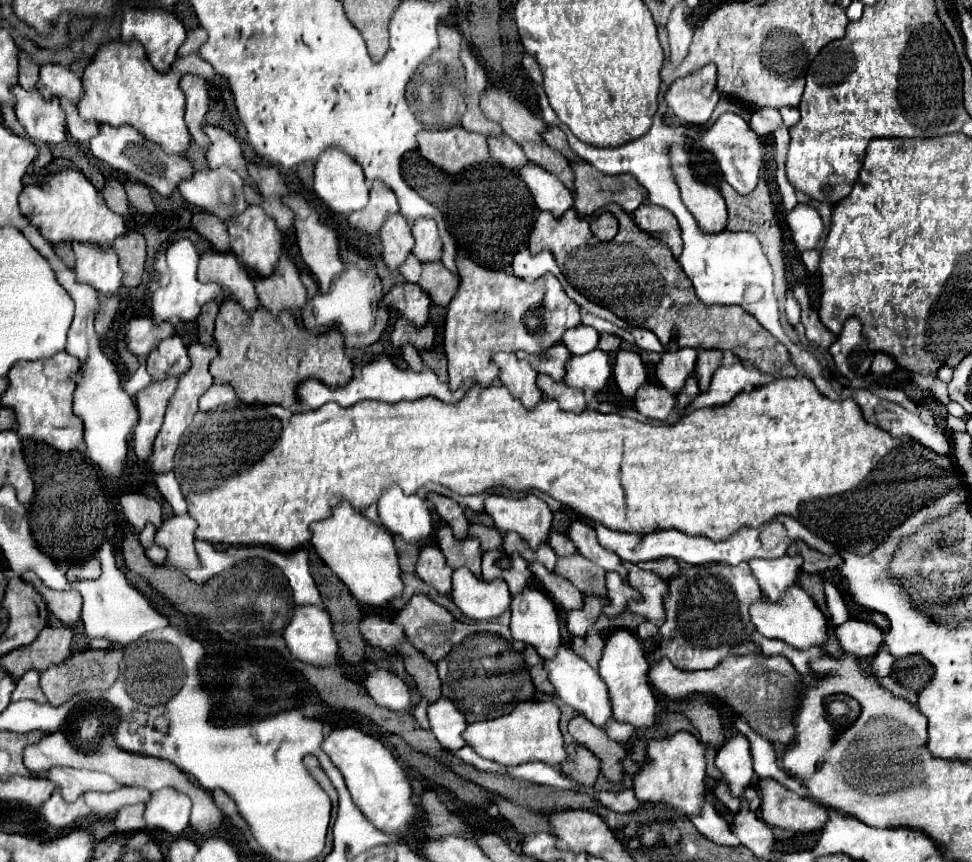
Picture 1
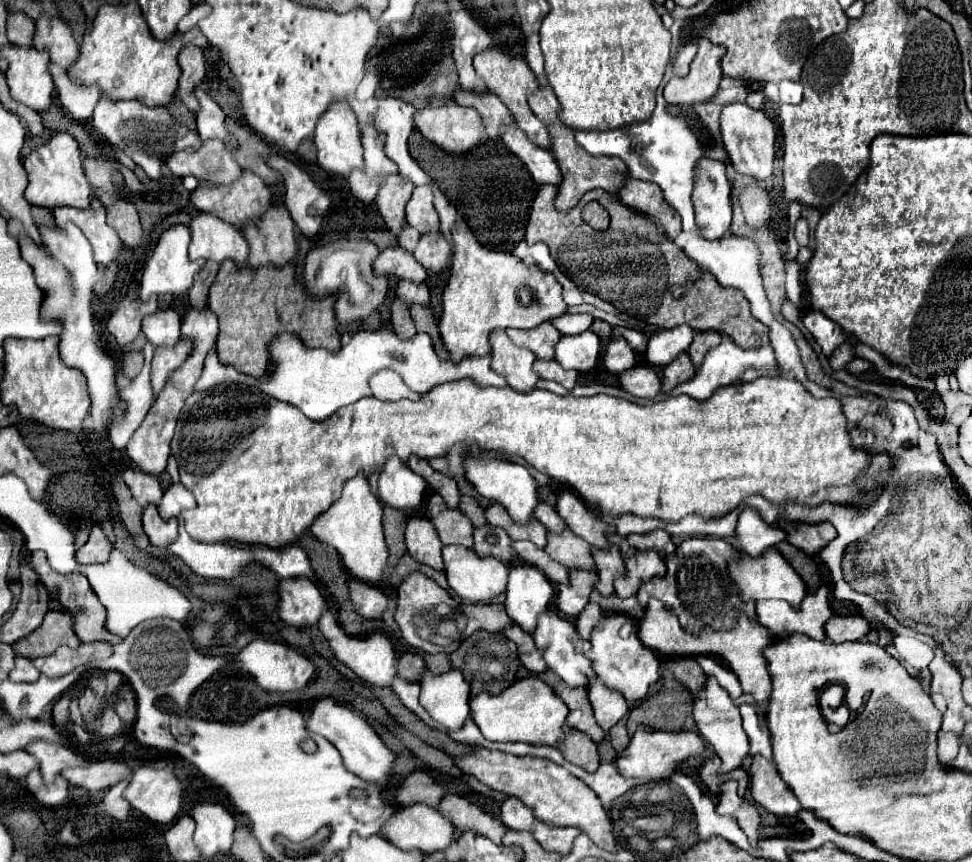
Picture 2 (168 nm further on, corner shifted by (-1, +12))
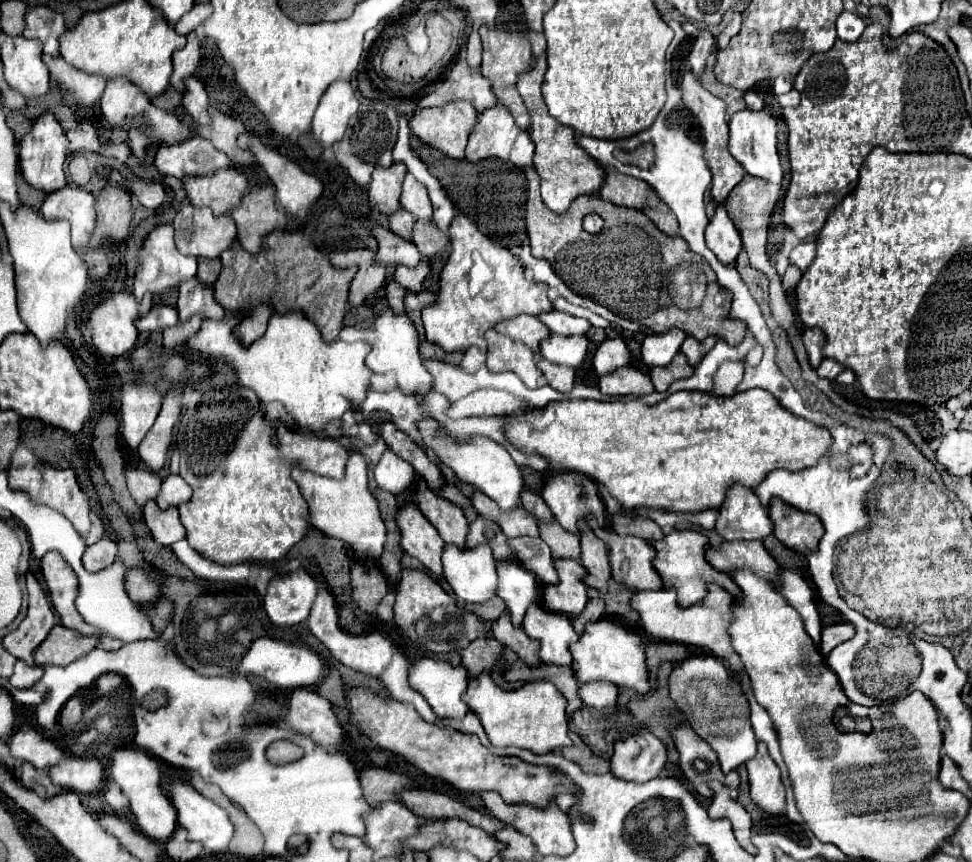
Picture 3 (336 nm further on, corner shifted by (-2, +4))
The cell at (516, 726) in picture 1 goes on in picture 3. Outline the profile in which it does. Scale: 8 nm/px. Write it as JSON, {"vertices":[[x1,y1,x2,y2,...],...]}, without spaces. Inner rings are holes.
{"vertices":[[482,674,482,678,470,680,468,690,462,698,480,718,488,740,496,748,518,746,538,754,546,754,570,744,566,698,550,682,530,682,518,690,502,690,492,682,488,674]]}

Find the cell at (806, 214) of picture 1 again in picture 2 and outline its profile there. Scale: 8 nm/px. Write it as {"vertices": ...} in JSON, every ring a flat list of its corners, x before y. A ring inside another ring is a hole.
{"vertices":[[799,218,795,224,795,238,801,246,807,246,807,242,809,242,809,228,807,228,807,222,803,218]]}

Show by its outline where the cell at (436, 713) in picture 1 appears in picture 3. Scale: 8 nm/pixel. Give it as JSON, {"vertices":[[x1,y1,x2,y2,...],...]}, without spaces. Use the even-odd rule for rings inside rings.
{"vertices":[[420,658,410,666,408,682,424,696,440,720,462,720,468,714,468,706,462,700,462,694,468,688,466,668]]}

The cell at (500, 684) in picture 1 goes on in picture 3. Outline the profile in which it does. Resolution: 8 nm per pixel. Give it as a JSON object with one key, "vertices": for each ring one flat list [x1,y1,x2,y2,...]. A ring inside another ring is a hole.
{"vertices":[[494,638,474,640,468,648,460,652,462,666,468,670,470,678,478,678,484,672,488,674,494,668,494,664,500,662,502,654,504,654,504,648]]}

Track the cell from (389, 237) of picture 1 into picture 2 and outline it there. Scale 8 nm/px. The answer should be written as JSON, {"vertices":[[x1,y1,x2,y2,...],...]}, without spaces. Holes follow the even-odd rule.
{"vertices":[[393,174,385,180,377,194,377,208,393,234,399,234,405,224,405,204,411,198,413,182,401,174]]}

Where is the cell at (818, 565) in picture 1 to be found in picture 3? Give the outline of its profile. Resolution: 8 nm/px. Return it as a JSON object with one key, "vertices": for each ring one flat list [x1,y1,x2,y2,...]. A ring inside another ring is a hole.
{"vertices":[[772,500,768,516,774,522,774,536,788,548,812,554,818,550,818,542,824,536,824,526,818,516,802,512,782,500]]}

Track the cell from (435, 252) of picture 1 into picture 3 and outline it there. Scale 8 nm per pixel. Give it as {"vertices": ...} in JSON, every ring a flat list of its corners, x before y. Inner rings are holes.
{"vertices":[[410,174,402,186,402,208,408,210,416,220,432,220,432,202,428,198,428,190]]}

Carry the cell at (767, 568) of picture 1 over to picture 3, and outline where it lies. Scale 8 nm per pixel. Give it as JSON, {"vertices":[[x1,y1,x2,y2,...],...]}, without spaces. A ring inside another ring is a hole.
{"vertices":[[736,484,730,488,726,502,720,508,716,532,728,540,764,540,774,530,768,512,762,508,758,496]]}

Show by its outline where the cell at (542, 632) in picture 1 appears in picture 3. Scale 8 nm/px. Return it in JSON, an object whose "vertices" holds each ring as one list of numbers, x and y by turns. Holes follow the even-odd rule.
{"vertices":[[512,560,498,562,498,578,498,596,506,602,514,628,522,628,526,610,540,596,540,584,530,572]]}

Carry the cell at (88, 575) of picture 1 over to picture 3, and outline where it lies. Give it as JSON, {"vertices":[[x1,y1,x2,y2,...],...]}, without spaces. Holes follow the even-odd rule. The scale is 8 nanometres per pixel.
{"vertices":[[102,538,96,544,88,546,84,556,82,556,82,564,86,570,96,572,102,570,106,566,110,566,116,560,116,552,118,552,118,544,112,538]]}

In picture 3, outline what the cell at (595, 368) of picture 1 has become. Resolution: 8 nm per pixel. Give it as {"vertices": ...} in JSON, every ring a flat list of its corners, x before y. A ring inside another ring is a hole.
{"vertices":[[550,336,546,344,542,344,542,356,552,364,580,368,586,360,588,338,586,336]]}

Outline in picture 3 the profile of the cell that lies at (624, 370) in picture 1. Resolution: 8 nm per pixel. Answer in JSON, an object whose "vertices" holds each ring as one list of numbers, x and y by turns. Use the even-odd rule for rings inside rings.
{"vertices":[[620,338,604,340,594,354,594,370,600,378,608,376,610,372,616,372,618,368,628,366,628,362,630,362,630,352]]}

